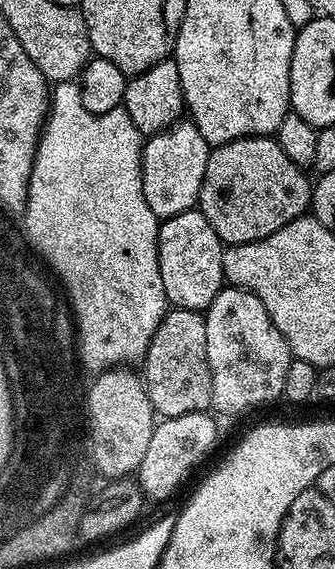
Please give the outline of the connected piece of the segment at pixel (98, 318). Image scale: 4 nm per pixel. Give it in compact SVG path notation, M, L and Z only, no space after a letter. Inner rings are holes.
M70 81L68 83L59 83L52 88L51 91L51 106L49 114L45 121L45 126L41 133L41 139L37 142L37 176L35 176L35 197L30 204L29 209L29 224L33 226L33 231L37 234L37 244L39 249L44 249L49 256L54 257L57 264L62 266L61 272L69 276L69 288L77 294L77 312L83 319L83 329L79 333L79 341L75 345L76 354L79 356L80 366L86 367L87 370L93 371L92 373L100 373L109 370L109 368L119 367L122 365L133 365L137 359L138 361L144 360L145 352L148 346L151 345L151 339L155 337L155 329L159 329L159 321L164 317L167 310L167 300L165 297L165 290L163 289L163 273L159 273L159 253L157 252L157 228L159 220L155 213L151 213L151 205L147 205L147 197L143 197L143 181L141 180L141 152L143 150L143 136L141 130L135 125L135 121L131 121L131 117L126 113L124 106L111 109L107 113L91 113L83 105L83 97L81 96L81 88L76 82Z

